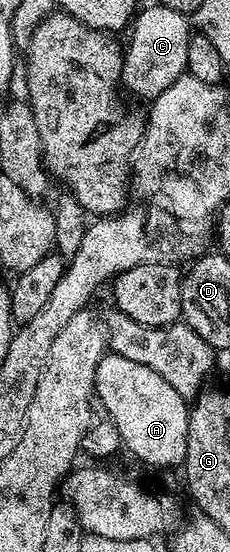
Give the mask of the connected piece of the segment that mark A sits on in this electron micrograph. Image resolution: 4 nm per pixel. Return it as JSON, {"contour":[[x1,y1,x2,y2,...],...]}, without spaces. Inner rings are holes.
{"contour":[[105,353,96,370,95,398,114,417,123,450,148,467,179,468,186,457,190,403,145,363]]}

